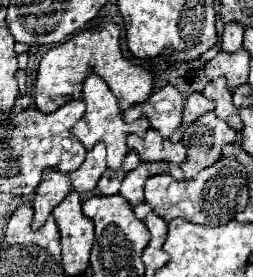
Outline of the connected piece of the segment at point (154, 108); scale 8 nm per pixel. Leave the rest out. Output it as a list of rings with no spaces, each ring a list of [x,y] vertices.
[[[166,85],[154,91],[144,103],[136,103],[124,111],[124,121],[132,123],[138,117],[148,117],[150,127],[160,131],[162,137],[170,137],[174,129],[182,123],[184,111],[184,97],[172,85]]]

